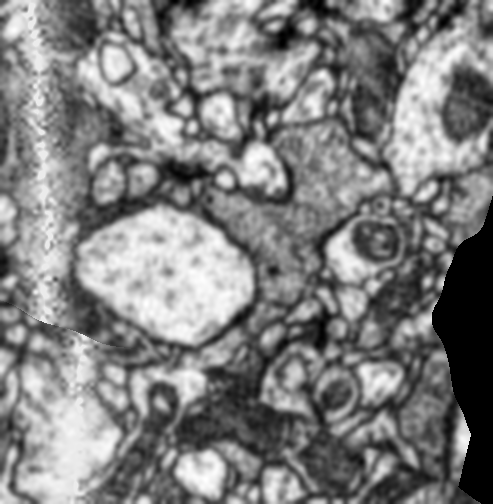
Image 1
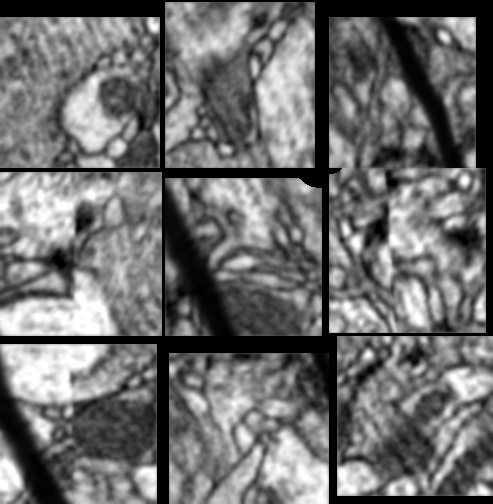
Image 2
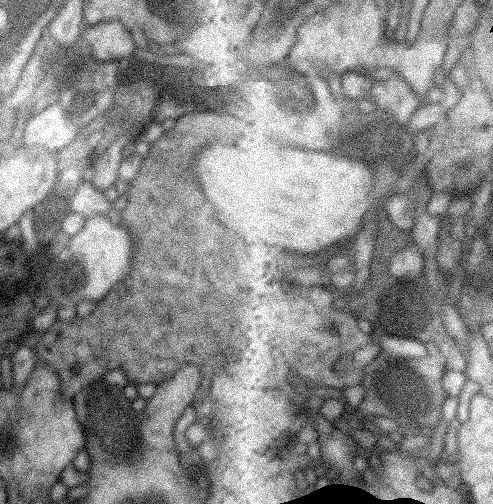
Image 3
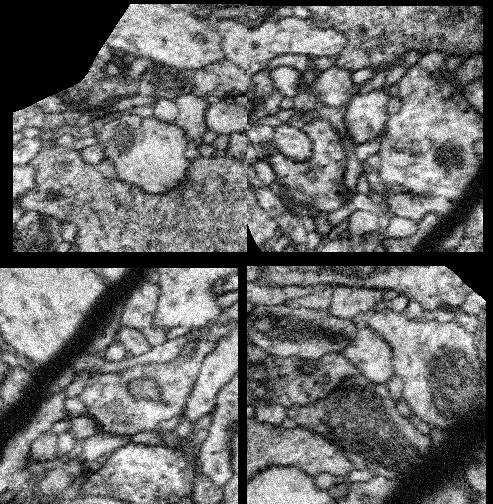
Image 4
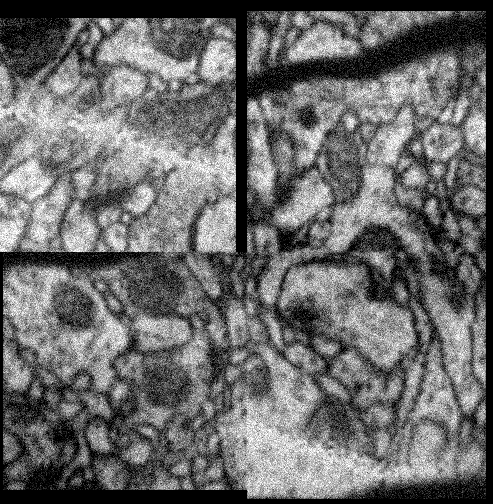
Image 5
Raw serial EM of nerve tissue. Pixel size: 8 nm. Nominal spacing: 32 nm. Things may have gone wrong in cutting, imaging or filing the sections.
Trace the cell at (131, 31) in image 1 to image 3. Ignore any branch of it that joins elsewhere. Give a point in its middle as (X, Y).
(333, 409)

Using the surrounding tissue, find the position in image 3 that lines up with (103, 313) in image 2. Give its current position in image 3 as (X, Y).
(213, 194)

